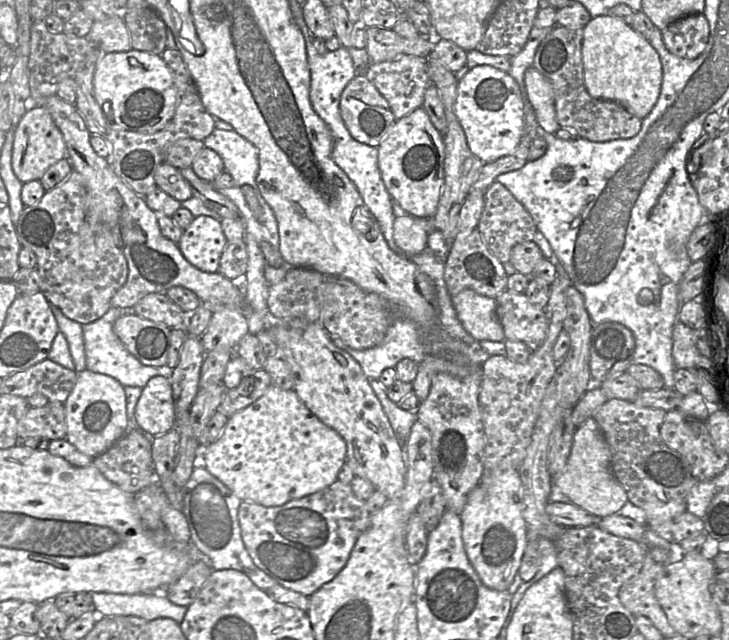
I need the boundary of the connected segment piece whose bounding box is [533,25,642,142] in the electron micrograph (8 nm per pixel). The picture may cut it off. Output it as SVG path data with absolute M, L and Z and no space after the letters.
M556 25L537 48L533 66L551 83L555 97L556 119L560 127L569 128L578 137L605 142L634 137L641 129L642 119L613 101L593 98L584 84L582 61L583 29Z

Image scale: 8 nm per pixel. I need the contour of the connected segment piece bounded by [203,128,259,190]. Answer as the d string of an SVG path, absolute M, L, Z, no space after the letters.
M215 128L203 141L205 147L218 153L224 163L224 172L233 178L233 186L227 190L242 189L244 185L256 190L259 158L257 148L250 141L234 129L218 128Z

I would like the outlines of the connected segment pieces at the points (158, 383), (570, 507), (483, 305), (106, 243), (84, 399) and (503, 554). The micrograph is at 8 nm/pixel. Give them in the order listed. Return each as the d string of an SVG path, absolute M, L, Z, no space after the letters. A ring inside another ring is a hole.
M152 377L142 388L134 413L134 424L151 438L175 428L176 413L170 379Z
M549 501L546 513L553 523L571 528L598 526L602 519L573 503Z
M465 289L451 296L457 318L476 341L501 342L504 332L496 314L496 299Z
M73 169L61 184L45 191L36 205L25 206L15 225L21 246L31 250L36 256L40 292L52 306L59 308L64 316L81 325L94 322L106 314L111 307L112 297L128 277L127 260L109 228L104 225L89 225L86 222L86 196L85 180Z
M84 369L78 373L75 386L63 404L67 424L66 439L78 451L91 458L105 452L131 427L124 387L111 376Z
M511 468L499 477L481 478L460 513L467 557L481 582L490 589L507 591L519 570L527 544L523 510L519 470Z

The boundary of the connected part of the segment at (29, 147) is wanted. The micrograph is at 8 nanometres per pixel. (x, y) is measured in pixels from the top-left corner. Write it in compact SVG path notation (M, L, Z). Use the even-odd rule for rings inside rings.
M29 105L14 134L11 164L16 177L22 183L39 180L50 166L64 157L66 146L63 136L47 108L42 105Z

